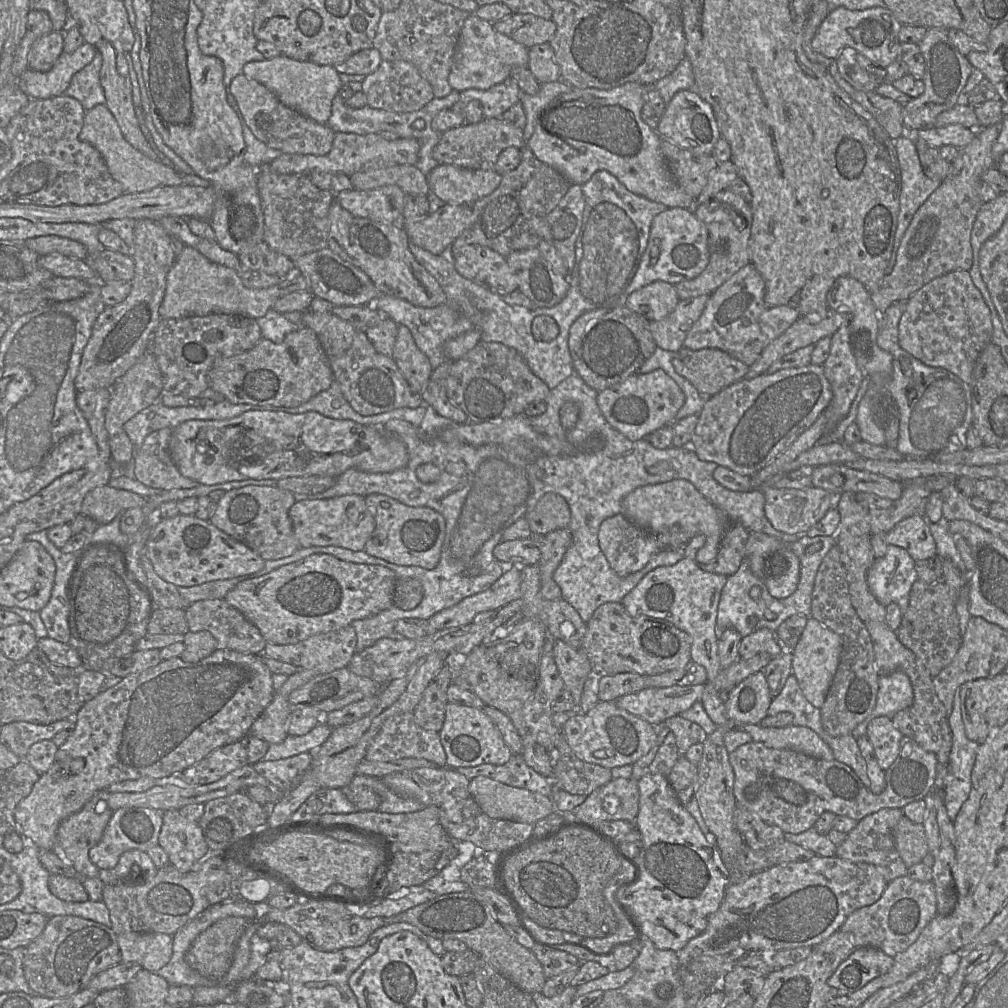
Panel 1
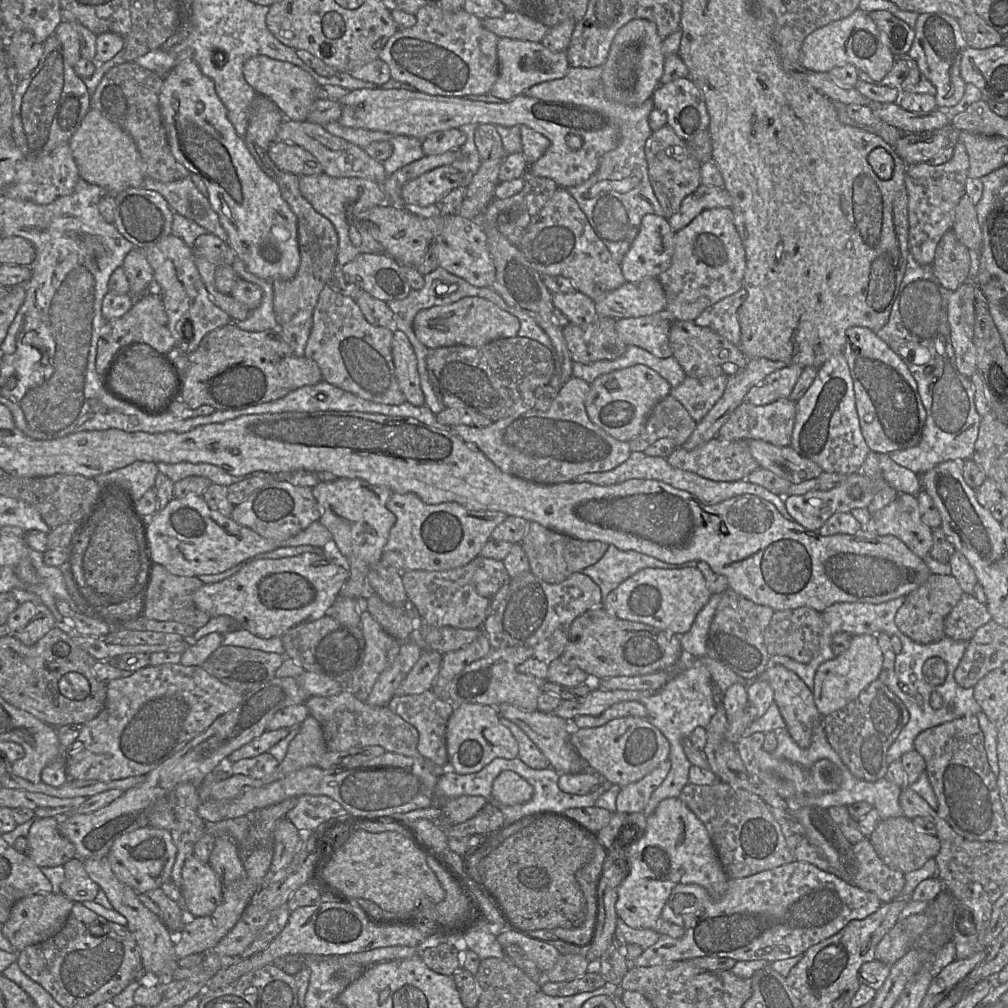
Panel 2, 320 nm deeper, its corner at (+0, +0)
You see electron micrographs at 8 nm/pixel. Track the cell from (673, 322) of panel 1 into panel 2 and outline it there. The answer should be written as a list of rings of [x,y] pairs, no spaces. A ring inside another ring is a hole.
[[[667,309],[658,313],[616,321],[616,331],[628,346],[643,348],[658,358],[673,356],[669,341],[675,318]]]

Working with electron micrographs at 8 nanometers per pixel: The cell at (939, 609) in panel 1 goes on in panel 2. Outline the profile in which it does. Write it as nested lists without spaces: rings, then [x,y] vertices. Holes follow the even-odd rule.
[[[963,593],[957,605],[946,616],[946,637],[956,641],[969,641],[978,628],[991,620],[987,606],[972,594]]]

